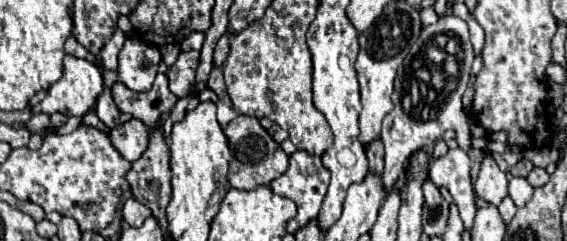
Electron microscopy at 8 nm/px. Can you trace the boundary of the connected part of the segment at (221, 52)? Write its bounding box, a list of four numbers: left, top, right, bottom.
[213,35,229,65]

